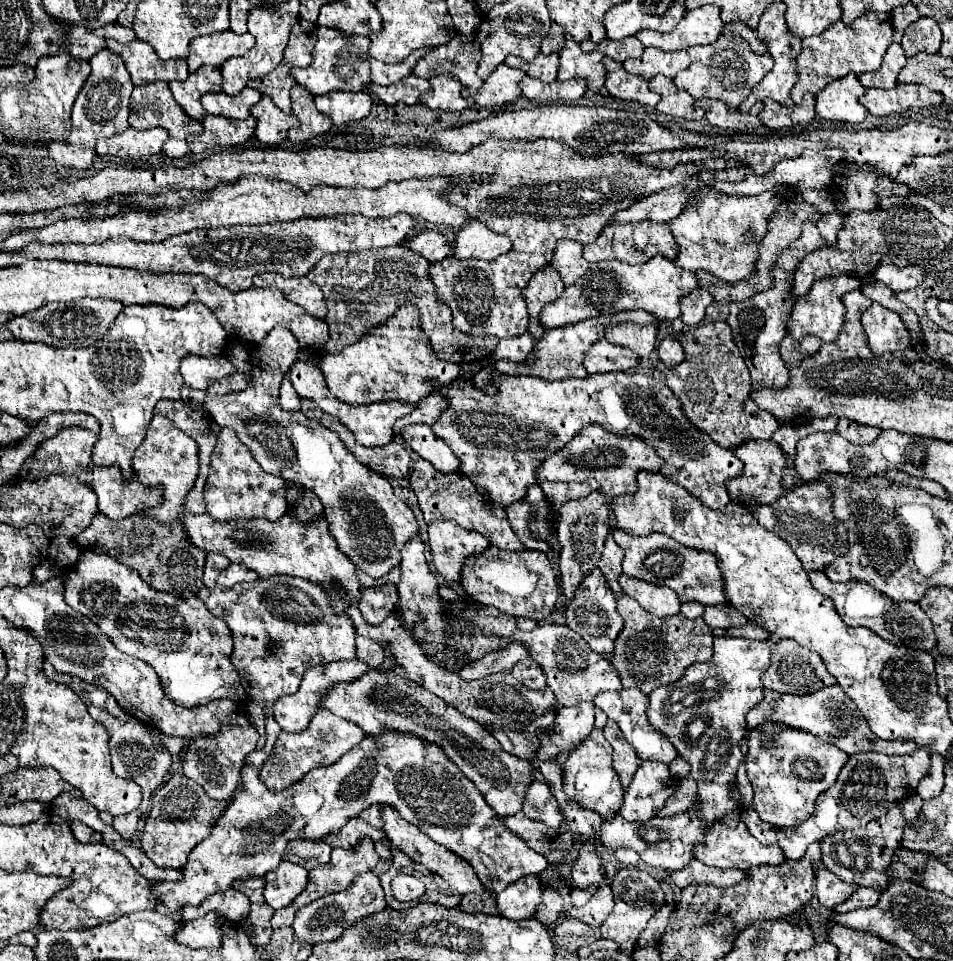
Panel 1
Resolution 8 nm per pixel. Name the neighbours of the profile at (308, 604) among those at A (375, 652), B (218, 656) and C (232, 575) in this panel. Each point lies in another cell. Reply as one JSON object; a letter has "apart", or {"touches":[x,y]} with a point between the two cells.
{"A":{"touches":[355,646]},"B":{"touches":[232,642]},"C":{"touches":[237,584]}}

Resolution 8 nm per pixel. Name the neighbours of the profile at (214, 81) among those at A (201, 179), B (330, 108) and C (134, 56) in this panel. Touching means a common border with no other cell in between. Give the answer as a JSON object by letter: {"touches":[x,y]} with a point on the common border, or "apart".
{"A":"apart","B":"apart","C":{"touches":[180,80]}}

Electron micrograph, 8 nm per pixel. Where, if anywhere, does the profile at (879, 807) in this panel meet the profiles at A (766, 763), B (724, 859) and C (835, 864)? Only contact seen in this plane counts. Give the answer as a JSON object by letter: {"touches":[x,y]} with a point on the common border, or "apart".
{"A":{"touches":[815,800]},"B":{"touches":[781,850]},"C":{"touches":[860,826]}}

